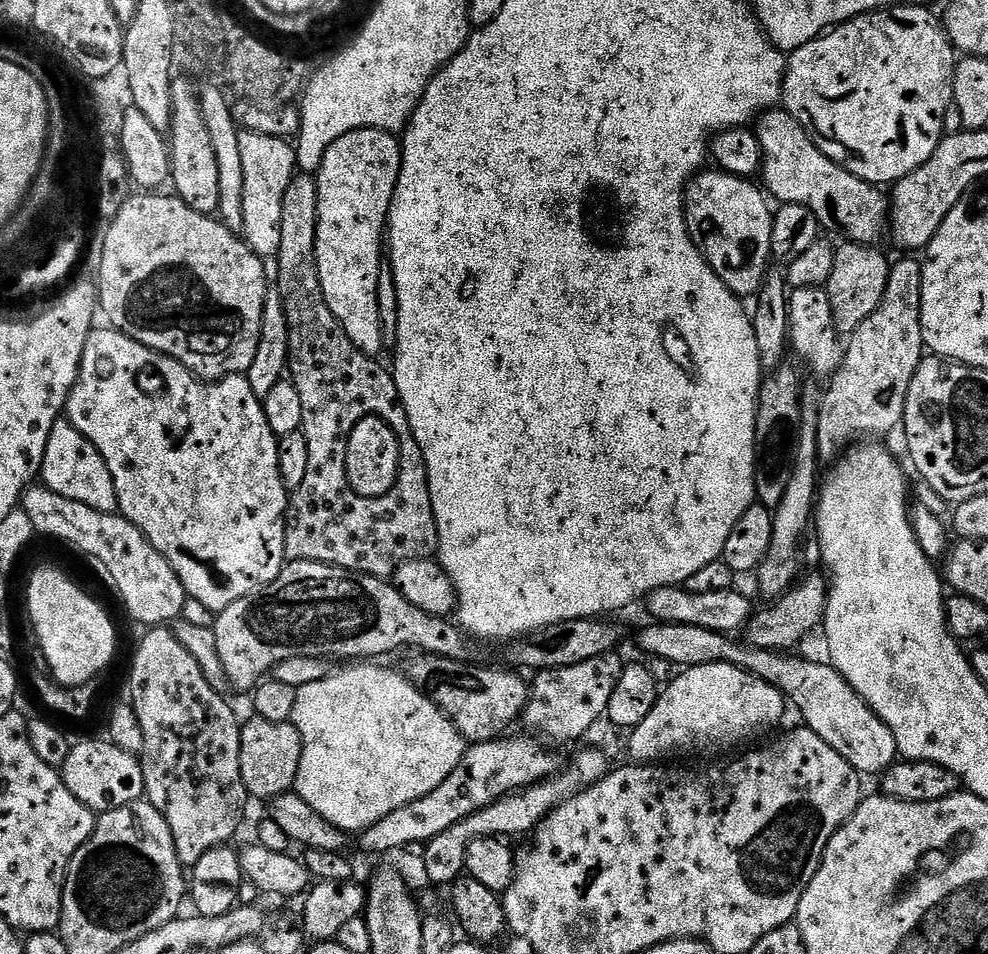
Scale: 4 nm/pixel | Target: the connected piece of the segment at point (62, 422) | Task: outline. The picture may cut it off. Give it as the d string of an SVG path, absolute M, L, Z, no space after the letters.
M57 419L48 431L48 441L44 451L44 462L40 465L39 475L44 476L43 487L57 492L68 500L82 502L99 512L117 511L114 478L102 458L102 454L67 419Z

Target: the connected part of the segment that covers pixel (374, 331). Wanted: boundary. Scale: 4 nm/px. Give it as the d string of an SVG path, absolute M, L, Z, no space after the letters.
M353 128L345 131L326 150L326 154L320 159L318 171L315 173L316 181L316 269L318 278L322 286L322 294L328 309L334 314L334 318L339 322L344 330L344 335L348 337L349 345L355 351L369 357L376 358L376 355L384 348L384 332L380 329L380 300L376 297L376 291L380 288L380 248L382 252L382 231L384 224L382 221L382 200L380 204L380 187L384 183L389 183L388 167L395 165L399 159L399 141L391 136L391 131L384 128Z

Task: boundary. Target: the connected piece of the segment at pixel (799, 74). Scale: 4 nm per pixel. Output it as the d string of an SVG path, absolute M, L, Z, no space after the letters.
M893 6L887 10L865 11L863 14L855 15L851 19L845 19L836 24L831 30L816 36L815 39L806 42L801 48L793 49L786 60L782 104L799 124L815 133L817 146L831 160L838 164L851 166L850 171L867 180L869 184L892 186L903 176L909 176L914 169L921 168L936 153L940 141L945 139L944 115L950 112L950 105L952 104L953 67L954 49L949 41L948 33L944 31L941 21L938 19L937 13L935 16L928 8L899 8L899 6Z

